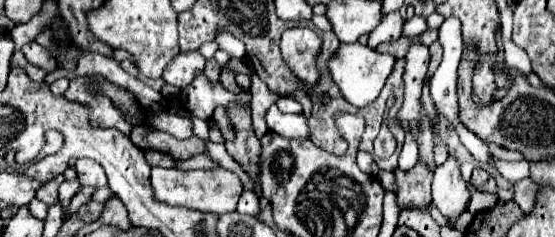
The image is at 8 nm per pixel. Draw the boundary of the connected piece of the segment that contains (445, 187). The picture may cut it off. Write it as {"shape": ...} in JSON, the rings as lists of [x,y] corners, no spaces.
{"shape":[[[448,159],[434,171],[432,201],[446,217],[450,217],[450,221],[456,221],[458,215],[466,211],[468,199],[470,191],[460,175],[460,163],[456,159]]]}

